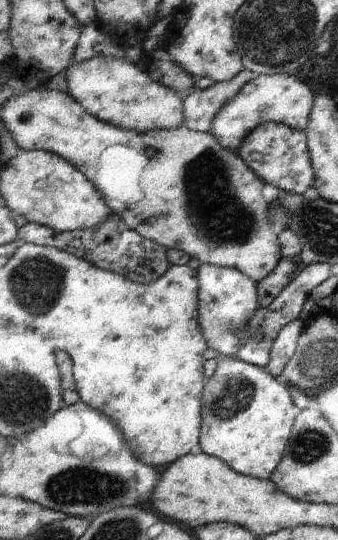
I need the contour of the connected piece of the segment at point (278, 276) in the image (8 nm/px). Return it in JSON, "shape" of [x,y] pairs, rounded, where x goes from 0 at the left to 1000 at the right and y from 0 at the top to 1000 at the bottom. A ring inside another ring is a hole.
{"shape":[[[834,476],[820,494],[790,513],[757,526],[760,559],[769,569],[796,567],[814,550],[864,520],[891,498],[888,476]]]}

